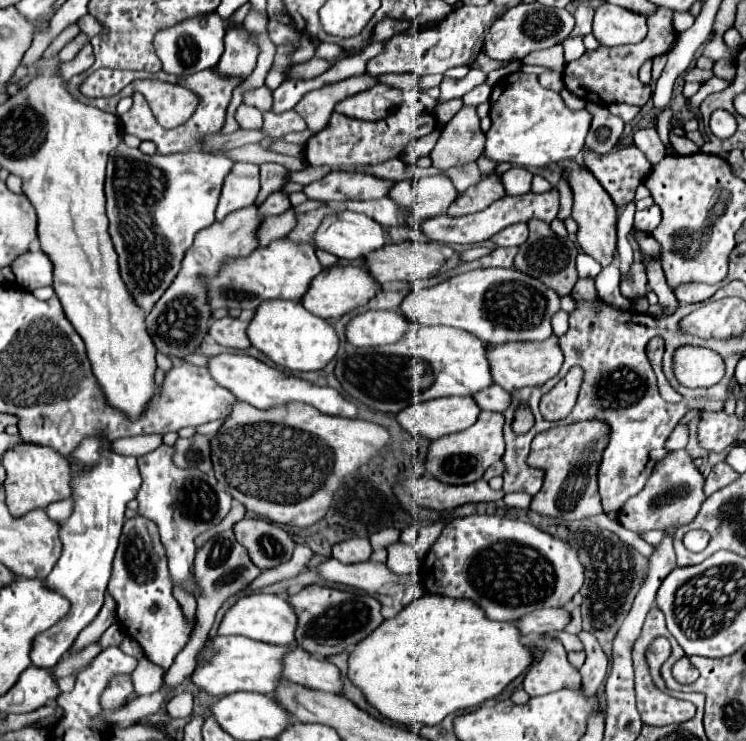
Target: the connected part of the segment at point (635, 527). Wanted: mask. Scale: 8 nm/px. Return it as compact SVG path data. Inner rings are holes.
M685 449L667 455L663 461L657 463L655 471L647 479L645 487L633 495L621 509L619 509L619 523L625 529L635 533L649 530L665 530L665 527L681 527L695 519L701 503L705 501L703 493L703 475L693 465L691 457Z

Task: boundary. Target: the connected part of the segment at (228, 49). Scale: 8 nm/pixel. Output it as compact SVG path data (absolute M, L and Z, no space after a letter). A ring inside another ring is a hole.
M229 23L225 33L225 53L221 55L221 61L217 63L215 69L221 75L247 79L255 69L257 55L259 55L259 49L251 41L249 31Z

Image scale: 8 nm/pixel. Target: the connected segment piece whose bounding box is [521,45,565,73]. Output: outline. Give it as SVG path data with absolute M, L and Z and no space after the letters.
M563 45L543 49L543 51L533 51L521 59L525 65L541 65L545 69L561 73L565 69L565 59L563 59Z

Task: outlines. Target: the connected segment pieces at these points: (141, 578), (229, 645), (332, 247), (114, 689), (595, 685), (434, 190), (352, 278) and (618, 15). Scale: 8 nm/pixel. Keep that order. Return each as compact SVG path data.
M135 515L127 519L113 559L109 593L117 601L117 619L125 635L135 639L143 653L163 669L171 667L177 653L187 645L195 629L195 623L187 621L171 589L173 583L167 567L167 555L155 555L153 541L145 527L145 517Z
M213 637L209 643L207 651L197 653L197 665L195 671L191 673L191 681L195 687L199 687L201 691L209 693L209 695L229 695L235 691L255 691L255 693L265 693L271 695L277 687L277 683L281 681L281 657L289 651L287 645L269 645L269 643L257 643L253 639L245 639L245 637Z
M343 211L323 219L313 235L313 245L341 259L363 259L369 251L389 243L387 231L367 215Z
M115 675L115 679L109 681L107 689L101 693L101 707L105 709L119 709L123 707L125 699L133 691L131 675Z
M581 631L579 639L585 645L585 653L587 653L585 665L579 669L579 673L583 677L583 689L587 695L595 695L607 675L607 657L593 635Z
M443 175L419 179L415 185L415 193L417 193L417 201L413 209L409 211L411 223L415 223L417 219L425 219L425 217L443 213L457 197L453 183Z
M355 265L355 267L329 267L329 269L323 269L313 279L313 283L309 285L305 297L301 297L301 305L317 317L331 319L331 317L341 317L341 315L349 313L351 309L355 309L359 305L365 305L371 297L375 297L377 291L379 291L379 283L373 281L373 277L361 265Z
M603 3L595 11L593 35L605 47L639 43L647 35L645 15L637 15L623 7Z

